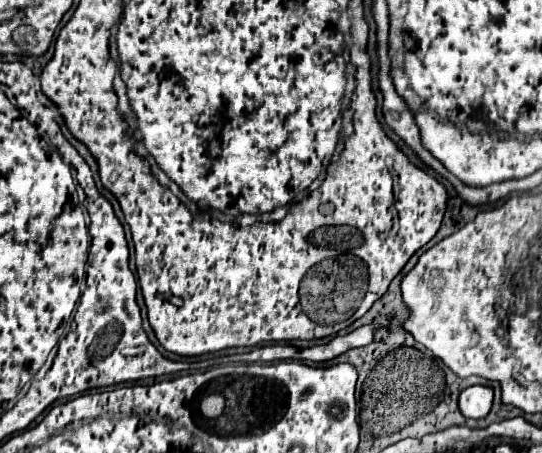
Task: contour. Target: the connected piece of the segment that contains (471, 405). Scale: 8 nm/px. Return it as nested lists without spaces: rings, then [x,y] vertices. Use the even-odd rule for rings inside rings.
[[[473,385],[461,391],[459,411],[469,419],[483,419],[493,403],[493,389],[483,385]]]

